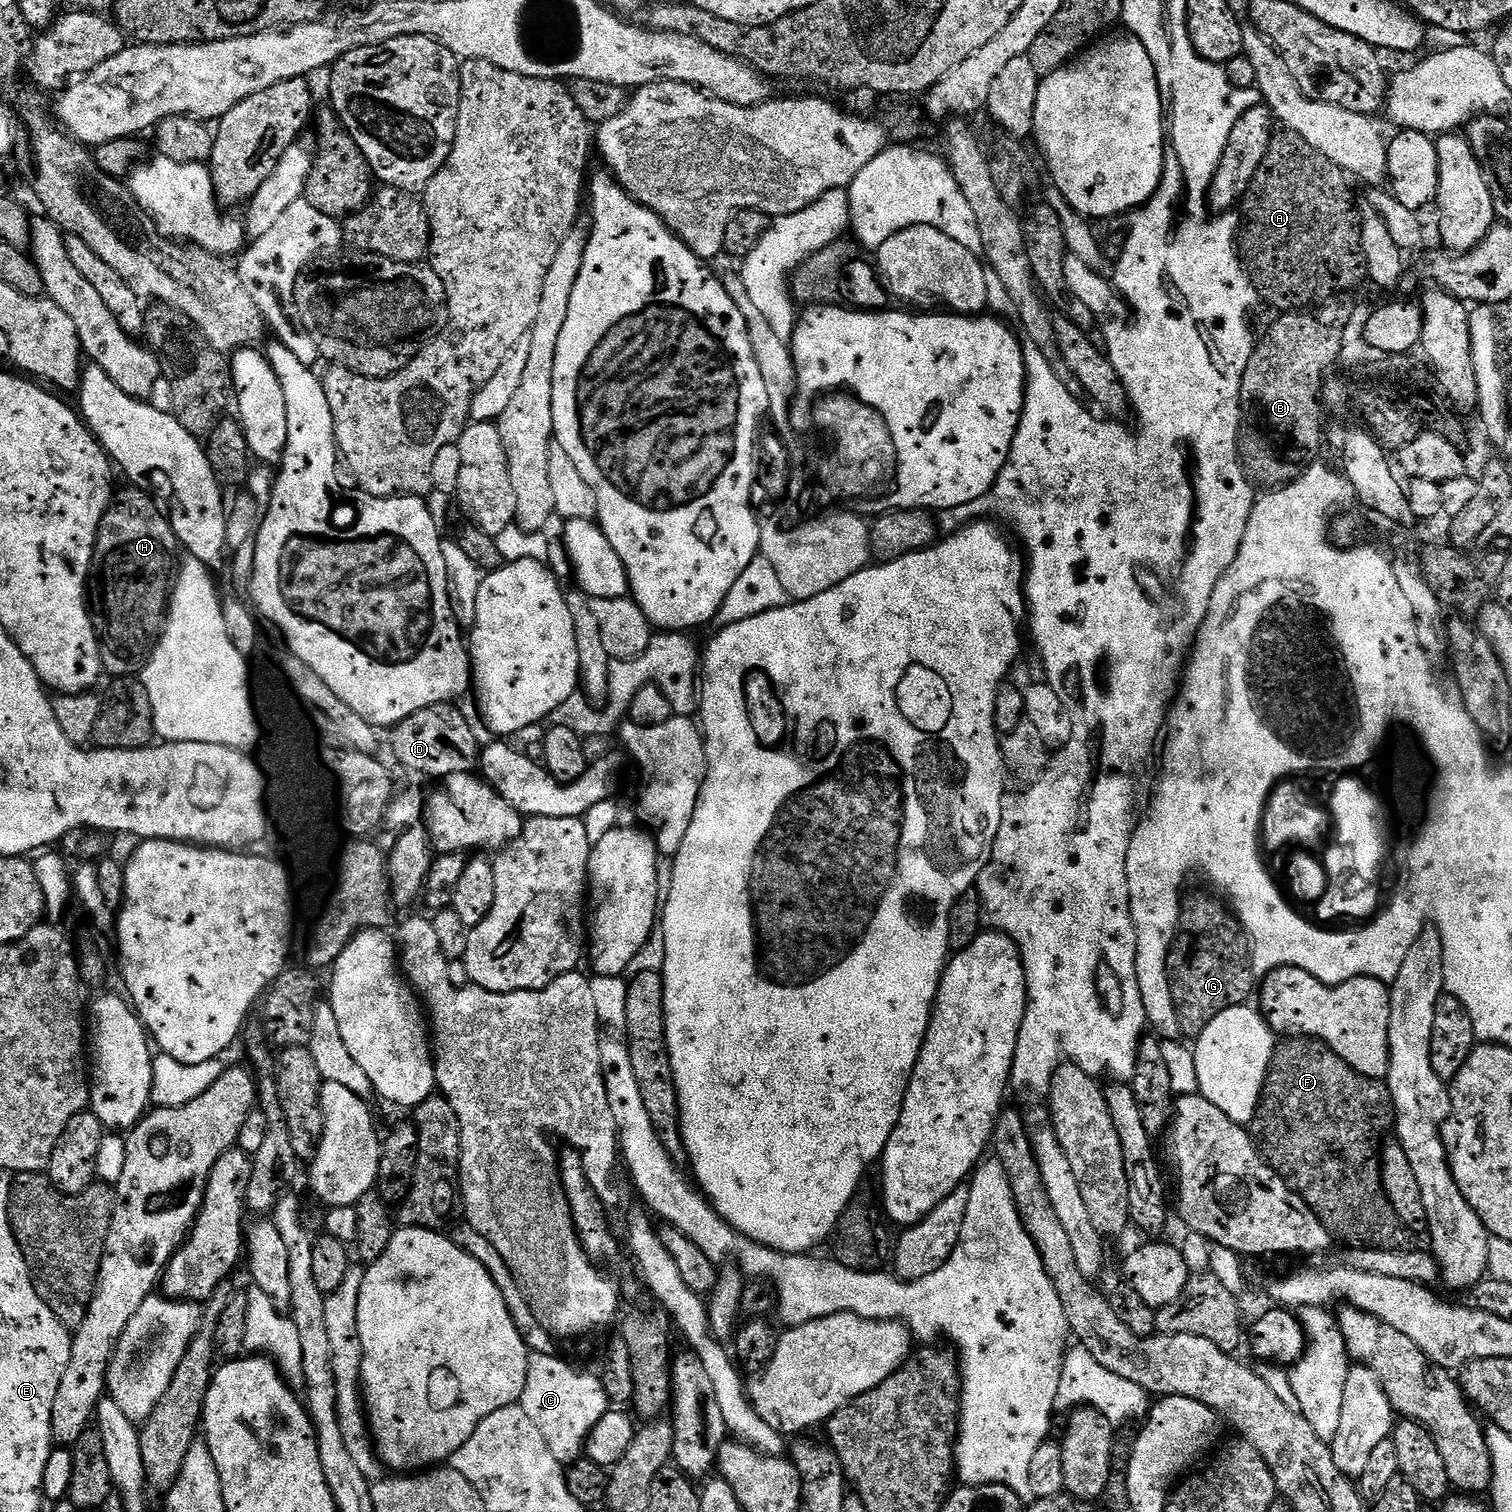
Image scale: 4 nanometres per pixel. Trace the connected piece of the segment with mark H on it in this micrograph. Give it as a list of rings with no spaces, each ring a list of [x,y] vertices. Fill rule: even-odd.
[[[128,486],[132,488],[124,488],[113,495],[112,500],[108,503],[106,514],[100,523],[100,529],[96,535],[96,549],[92,555],[92,571],[90,573],[90,611],[93,615],[92,624],[96,627],[96,634],[100,638],[103,648],[102,664],[105,669],[108,668],[113,672],[116,678],[132,678],[143,673],[144,668],[148,665],[148,661],[152,659],[153,652],[156,651],[156,645],[159,644],[161,636],[164,635],[164,625],[168,622],[168,609],[172,593],[174,591],[174,573],[177,571],[178,565],[182,560],[182,549],[180,541],[177,540],[174,530],[172,529],[172,521],[166,515],[163,507],[159,508],[146,493],[140,489],[140,486]]]

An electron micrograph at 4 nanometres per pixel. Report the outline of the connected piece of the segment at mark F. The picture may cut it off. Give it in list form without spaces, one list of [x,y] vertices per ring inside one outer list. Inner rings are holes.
[[[1293,1036],[1277,1043],[1276,1052],[1272,1055],[1272,1061],[1264,1079],[1264,1089],[1260,1095],[1256,1116],[1252,1120],[1250,1131],[1253,1137],[1258,1138],[1260,1155],[1303,1198],[1306,1206],[1310,1206],[1310,1210],[1314,1210],[1314,1214],[1318,1214],[1318,1218],[1326,1226],[1326,1230],[1332,1233],[1337,1241],[1345,1240],[1342,1241],[1345,1245],[1354,1248],[1373,1248],[1386,1251],[1406,1250],[1413,1247],[1414,1234],[1402,1222],[1402,1218],[1398,1218],[1398,1214],[1394,1214],[1394,1206],[1390,1206],[1390,1198],[1386,1198],[1386,1190],[1380,1177],[1379,1155],[1382,1141],[1385,1139],[1383,1136],[1387,1132],[1389,1135],[1393,1131],[1395,1119],[1396,1107],[1392,1101],[1392,1091],[1388,1089],[1384,1080],[1366,1078],[1362,1074],[1358,1074],[1358,1070],[1354,1070],[1349,1064],[1342,1062],[1342,1058],[1338,1058],[1338,1054],[1334,1054],[1334,1050],[1322,1040],[1316,1040],[1313,1036]]]

